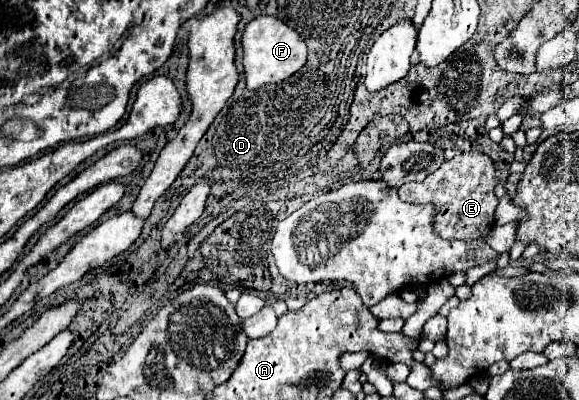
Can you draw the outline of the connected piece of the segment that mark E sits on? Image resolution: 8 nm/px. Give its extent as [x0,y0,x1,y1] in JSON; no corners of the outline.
[399,151,497,239]

